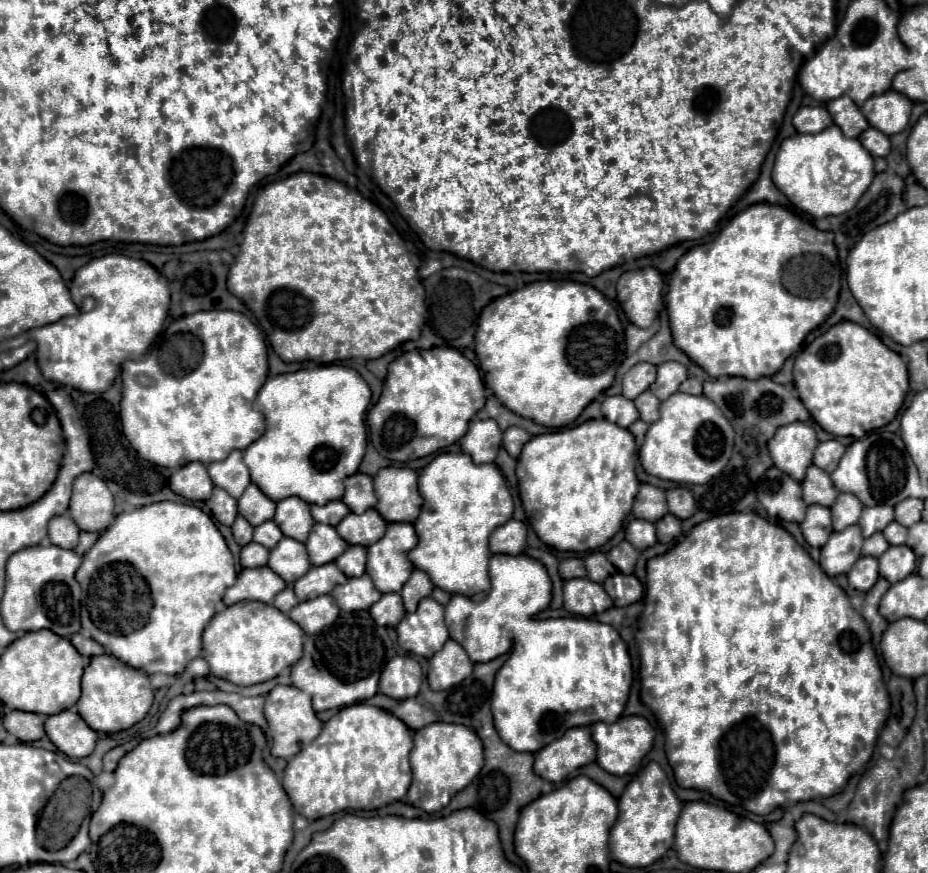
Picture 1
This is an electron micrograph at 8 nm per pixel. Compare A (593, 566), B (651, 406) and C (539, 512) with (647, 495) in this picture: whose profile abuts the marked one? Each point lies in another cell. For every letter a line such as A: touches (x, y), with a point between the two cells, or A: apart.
A: apart
B: apart
C: touches (634, 499)

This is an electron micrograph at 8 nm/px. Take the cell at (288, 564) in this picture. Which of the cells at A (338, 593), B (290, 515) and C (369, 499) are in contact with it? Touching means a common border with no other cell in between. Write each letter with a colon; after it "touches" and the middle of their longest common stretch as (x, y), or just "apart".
A: apart
B: touches (295, 539)
C: apart

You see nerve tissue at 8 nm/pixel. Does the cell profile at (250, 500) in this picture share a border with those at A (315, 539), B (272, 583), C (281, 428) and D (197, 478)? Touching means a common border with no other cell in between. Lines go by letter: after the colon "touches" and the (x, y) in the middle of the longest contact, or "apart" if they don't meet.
A: apart
B: apart
C: touches (263, 492)
D: apart

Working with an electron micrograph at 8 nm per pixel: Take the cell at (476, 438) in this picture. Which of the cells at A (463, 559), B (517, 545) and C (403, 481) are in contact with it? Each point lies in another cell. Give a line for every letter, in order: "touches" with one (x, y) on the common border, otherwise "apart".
A: touches (473, 460)
B: apart
C: apart

